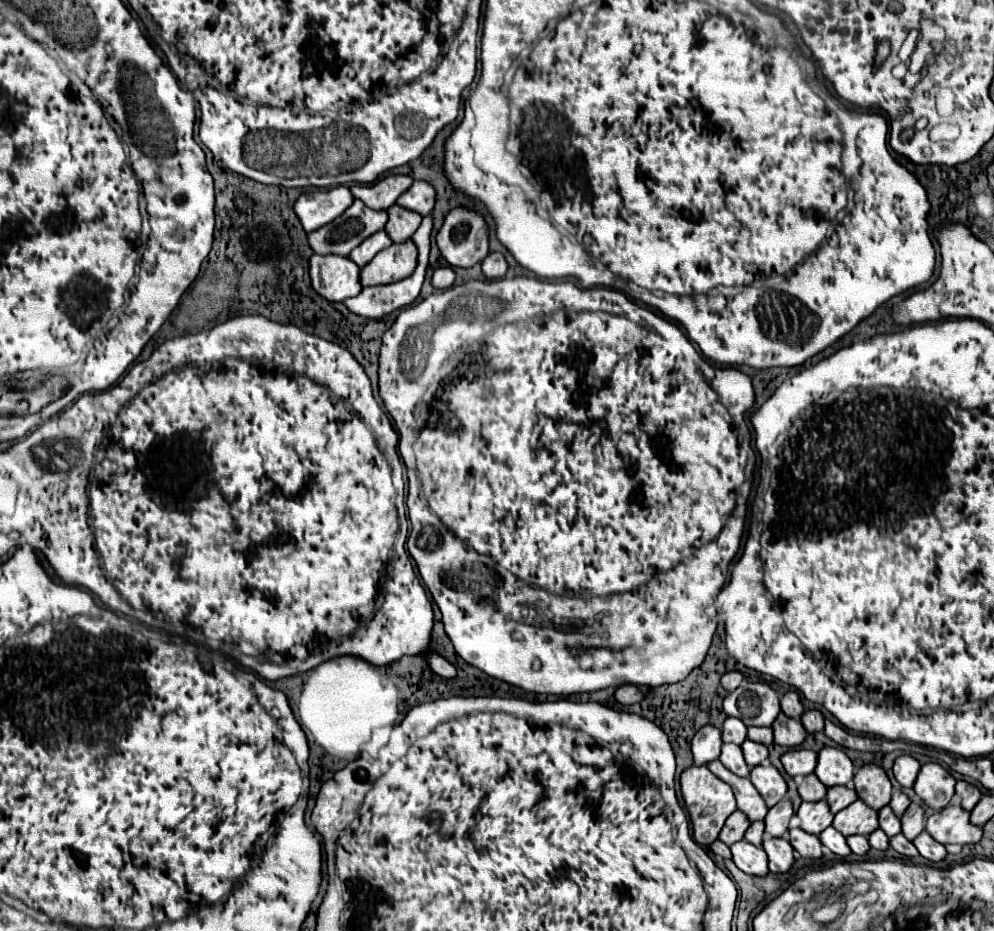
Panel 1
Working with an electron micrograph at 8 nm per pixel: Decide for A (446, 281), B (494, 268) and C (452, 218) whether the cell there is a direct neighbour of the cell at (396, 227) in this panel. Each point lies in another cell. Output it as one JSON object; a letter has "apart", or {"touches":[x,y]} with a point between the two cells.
{"A":"apart","B":"apart","C":"apart"}

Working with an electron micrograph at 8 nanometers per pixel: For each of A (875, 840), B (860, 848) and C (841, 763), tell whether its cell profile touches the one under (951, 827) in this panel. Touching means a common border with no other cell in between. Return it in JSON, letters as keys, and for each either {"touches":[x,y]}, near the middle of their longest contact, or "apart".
{"A":"apart","B":"apart","C":"apart"}

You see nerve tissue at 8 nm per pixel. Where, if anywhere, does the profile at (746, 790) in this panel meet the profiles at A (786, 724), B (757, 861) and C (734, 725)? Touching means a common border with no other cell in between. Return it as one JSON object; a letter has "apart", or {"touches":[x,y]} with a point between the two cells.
{"A":"apart","B":"apart","C":"apart"}

